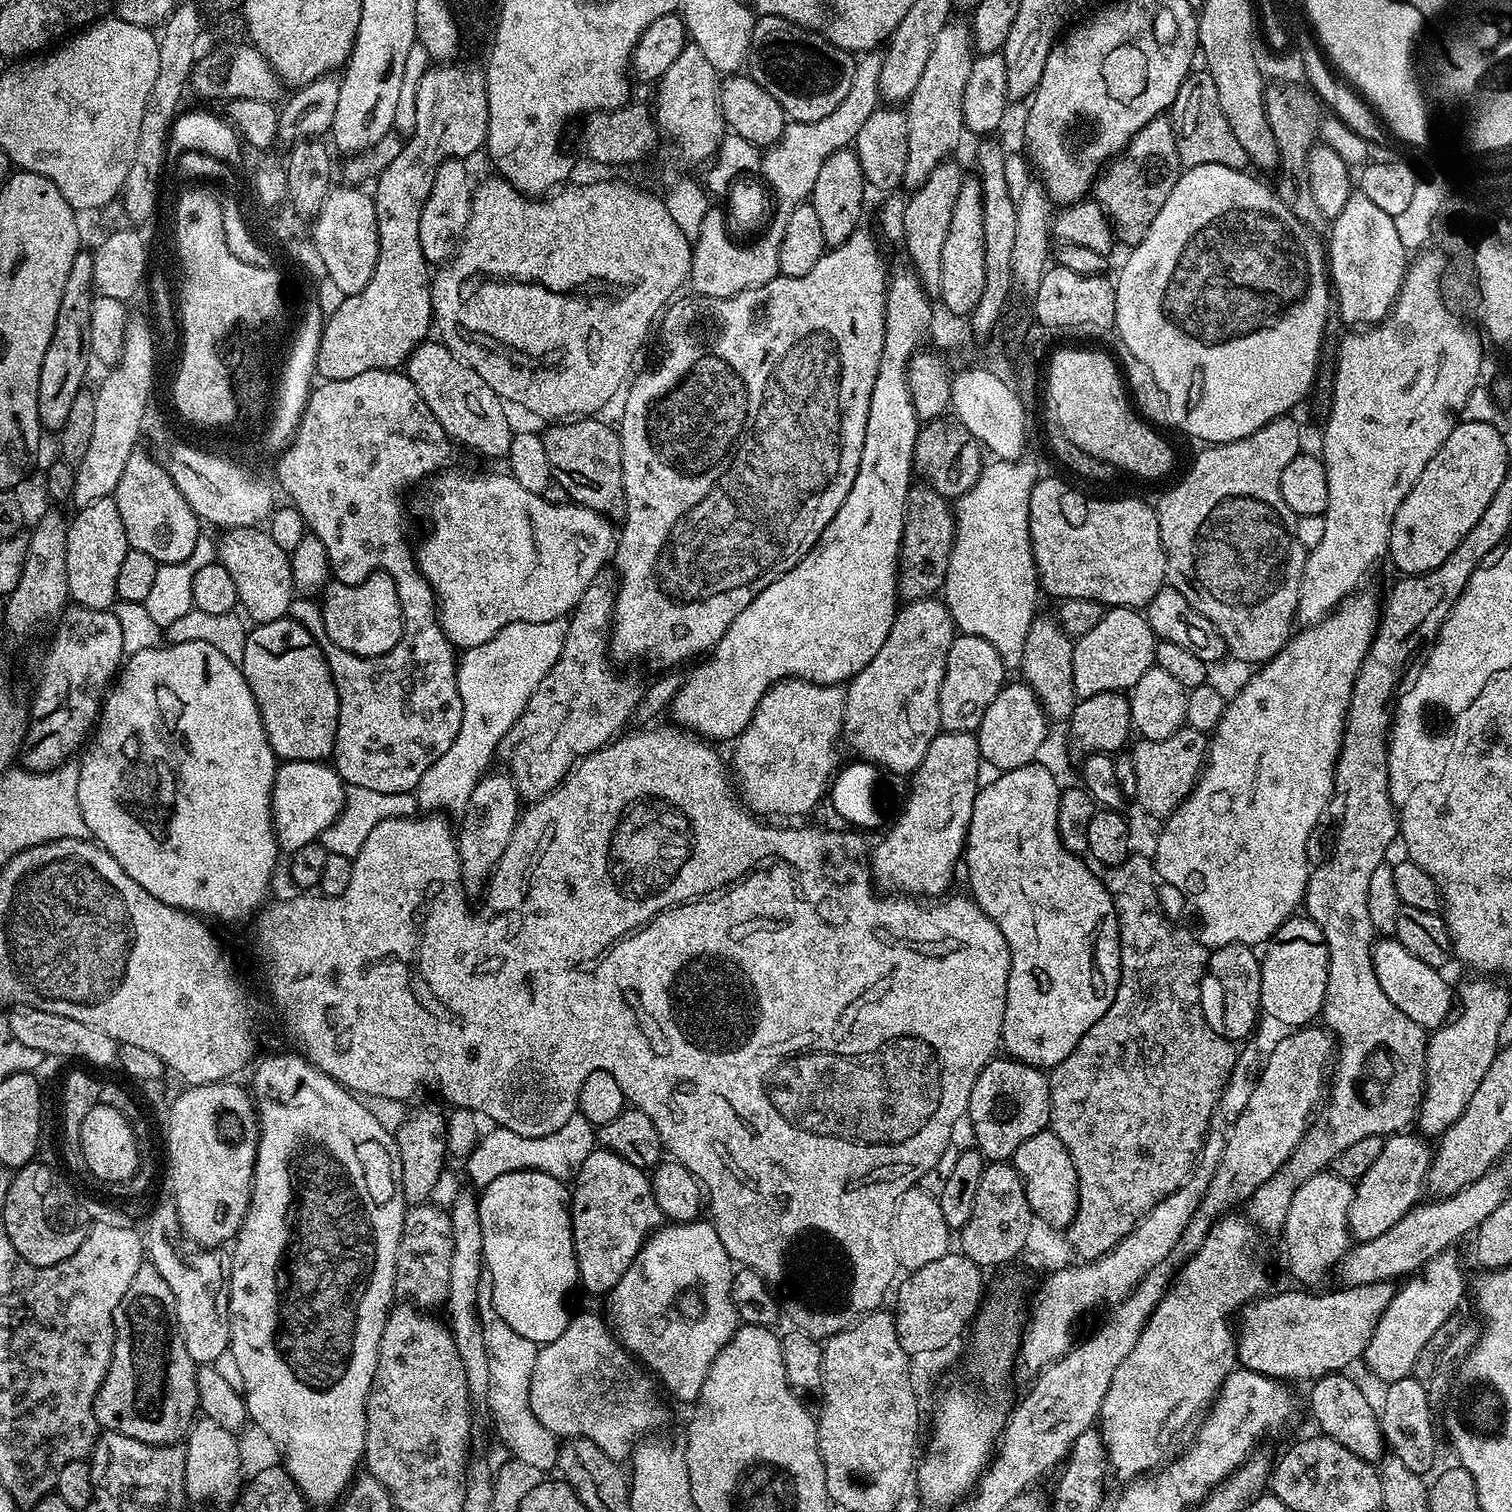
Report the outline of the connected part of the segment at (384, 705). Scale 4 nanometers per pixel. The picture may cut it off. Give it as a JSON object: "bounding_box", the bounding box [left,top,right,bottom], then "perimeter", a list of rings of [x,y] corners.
{"bounding_box":[275,368,462,794],"perimeter":[[[379,368],[366,370],[366,374],[354,378],[317,383],[309,394],[295,440],[275,457],[276,480],[292,499],[289,501],[303,514],[307,531],[326,546],[328,566],[335,583],[360,584],[372,572],[385,572],[394,578],[402,602],[404,633],[398,646],[381,656],[366,657],[342,650],[330,642],[315,599],[296,598],[288,607],[287,619],[306,626],[324,651],[338,694],[338,730],[330,760],[348,786],[378,790],[383,794],[412,792],[422,774],[450,750],[462,726],[462,698],[456,685],[458,656],[440,628],[436,595],[417,568],[413,549],[408,549],[408,540],[404,537],[404,500],[400,497],[423,476],[439,473],[451,458],[452,448],[453,441],[446,430],[442,430],[438,418],[434,418],[430,406],[422,402],[422,394],[418,394],[412,379],[403,371]]]}

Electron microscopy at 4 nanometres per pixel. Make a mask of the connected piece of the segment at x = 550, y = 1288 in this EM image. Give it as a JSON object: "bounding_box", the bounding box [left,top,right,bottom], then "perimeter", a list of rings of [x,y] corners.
{"bounding_box":[478,1171,580,1346],"perimeter":[[[536,1171],[503,1173],[482,1188],[478,1203],[484,1267],[492,1281],[494,1310],[522,1338],[530,1338],[537,1346],[554,1342],[566,1330],[568,1295],[580,1278],[565,1181]]]}

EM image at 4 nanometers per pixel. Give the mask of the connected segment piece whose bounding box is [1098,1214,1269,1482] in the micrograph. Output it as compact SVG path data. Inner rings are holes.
M1225 1214L1219 1217L1213 1223L1212 1229L1206 1234L1206 1242L1202 1242L1199 1250L1186 1263L1180 1265L1172 1285L1168 1288L1168 1293L1162 1298L1162 1302L1158 1302L1154 1314L1150 1314L1146 1326L1138 1334L1138 1342L1134 1342L1134 1350L1130 1350L1130 1354L1122 1361L1122 1366L1118 1366L1118 1370L1114 1370L1114 1378L1110 1378L1110 1390L1106 1390L1106 1398L1102 1398L1102 1406L1100 1407L1098 1417L1098 1431L1100 1433L1100 1441L1104 1443L1104 1451L1108 1453L1108 1466L1111 1475L1113 1477L1116 1475L1120 1479L1120 1482L1131 1482L1138 1476L1159 1469L1165 1463L1166 1457L1164 1455L1167 1454L1168 1447L1171 1446L1176 1432L1182 1431L1196 1415L1199 1417L1215 1401L1224 1379L1238 1367L1236 1358L1238 1336L1233 1329L1232 1332L1228 1329L1228 1319L1235 1312L1237 1315L1245 1304L1265 1295L1269 1291L1269 1288L1268 1272L1264 1269L1264 1264L1260 1261L1259 1254L1256 1253L1257 1229L1254 1227L1252 1221L1248 1219L1247 1215L1232 1215L1234 1214Z

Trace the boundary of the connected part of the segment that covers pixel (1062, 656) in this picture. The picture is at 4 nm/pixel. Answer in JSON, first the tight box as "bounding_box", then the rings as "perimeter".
{"bounding_box":[1018,615,1077,722],"perimeter":[[[1055,615],[1037,616],[1030,622],[1030,634],[1026,638],[1026,647],[1022,649],[1022,662],[1018,669],[1023,683],[1029,684],[1034,694],[1044,707],[1044,715],[1049,721],[1067,722],[1072,718],[1072,711],[1077,702],[1074,690],[1074,650],[1073,637],[1067,636],[1060,628],[1059,619]]]}

